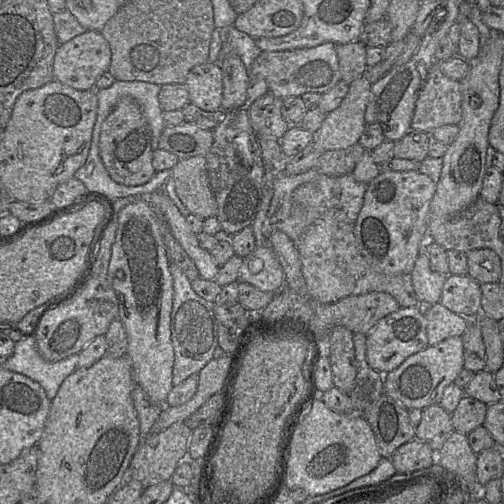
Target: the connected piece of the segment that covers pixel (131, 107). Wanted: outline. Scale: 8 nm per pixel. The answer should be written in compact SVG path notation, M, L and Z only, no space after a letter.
M123 97L101 125L99 155L110 178L125 186L140 186L156 173L152 165L152 132L139 107L130 97Z

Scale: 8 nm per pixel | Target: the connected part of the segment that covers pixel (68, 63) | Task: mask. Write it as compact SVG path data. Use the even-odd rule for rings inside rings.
M88 30L59 46L54 57L54 78L77 90L94 90L97 80L108 71L111 56L102 33Z

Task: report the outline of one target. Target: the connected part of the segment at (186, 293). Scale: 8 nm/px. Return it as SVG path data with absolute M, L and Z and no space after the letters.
M170 264L173 278L173 307L171 312L171 341L174 349L172 384L178 385L199 371L213 358L218 345L218 326L214 303L200 297L191 286L188 277L174 264Z

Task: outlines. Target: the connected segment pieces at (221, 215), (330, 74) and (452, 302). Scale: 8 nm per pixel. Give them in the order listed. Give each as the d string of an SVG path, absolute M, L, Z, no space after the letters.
M247 107L226 111L223 121L213 129L213 144L204 157L209 184L218 206L216 217L222 230L234 235L252 225L261 205L264 186L265 165Z
M325 44L311 50L262 51L252 63L250 78L262 78L268 90L281 99L289 96L323 94L338 85L339 49Z
M449 274L443 289L446 307L465 318L481 315L485 284L473 276Z

